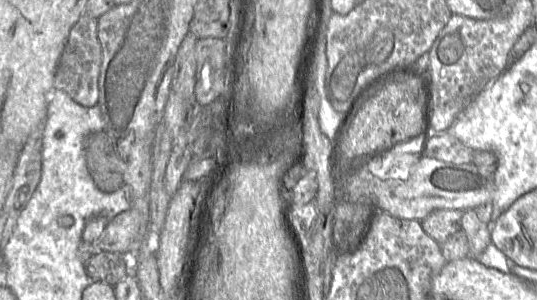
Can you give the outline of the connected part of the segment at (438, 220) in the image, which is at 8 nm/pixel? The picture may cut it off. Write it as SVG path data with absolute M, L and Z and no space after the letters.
M435 210L421 220L424 231L438 244L446 242L462 229L461 220L465 210Z

